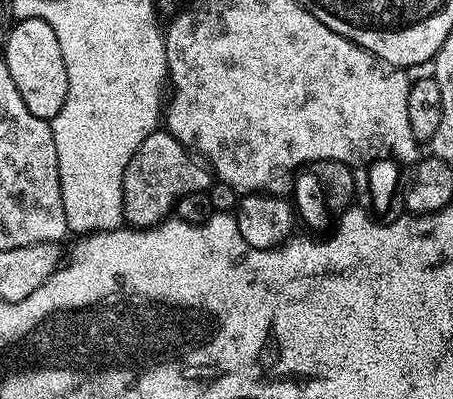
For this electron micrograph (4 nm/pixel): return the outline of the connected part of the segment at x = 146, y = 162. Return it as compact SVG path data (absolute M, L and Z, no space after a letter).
M167 130L153 132L143 138L143 146L135 150L123 174L125 224L142 230L154 228L176 209L179 198L196 192L208 192L210 183L210 169L194 159L190 149L181 145Z

